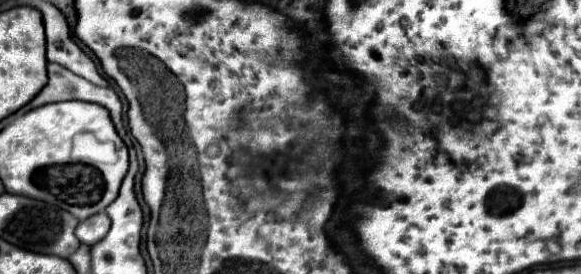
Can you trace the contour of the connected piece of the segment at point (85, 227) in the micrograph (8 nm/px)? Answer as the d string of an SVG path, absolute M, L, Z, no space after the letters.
M101 212L99 216L91 216L91 218L83 220L83 222L77 226L75 236L77 236L83 244L91 246L91 244L99 242L107 232L109 232L109 218L105 216L105 212Z

